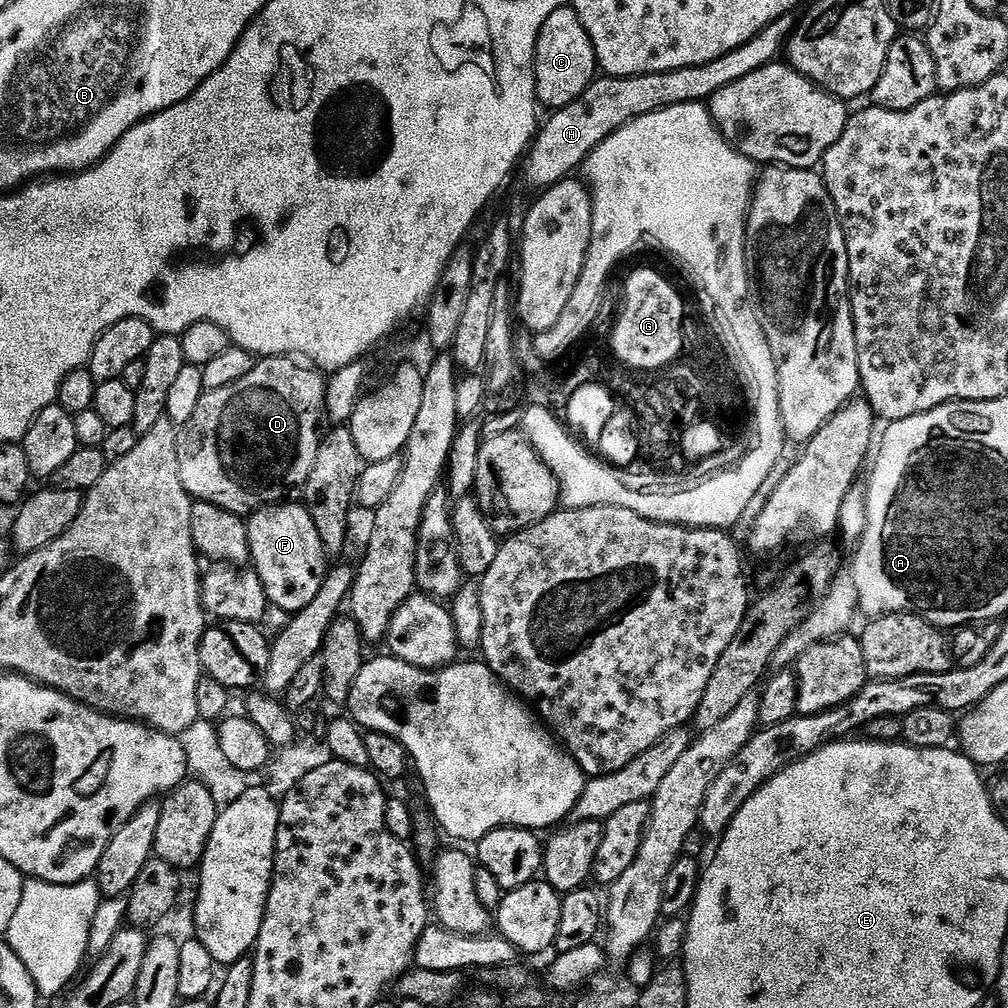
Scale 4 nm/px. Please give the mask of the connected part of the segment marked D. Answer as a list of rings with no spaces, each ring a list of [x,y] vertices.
[[[265,356],[257,359],[246,378],[230,382],[222,390],[205,391],[190,422],[183,424],[176,434],[178,474],[193,501],[213,504],[227,512],[251,514],[269,504],[287,501],[295,488],[303,489],[310,470],[314,470],[314,458],[318,458],[326,376],[315,367],[295,362],[300,363],[288,356]]]

